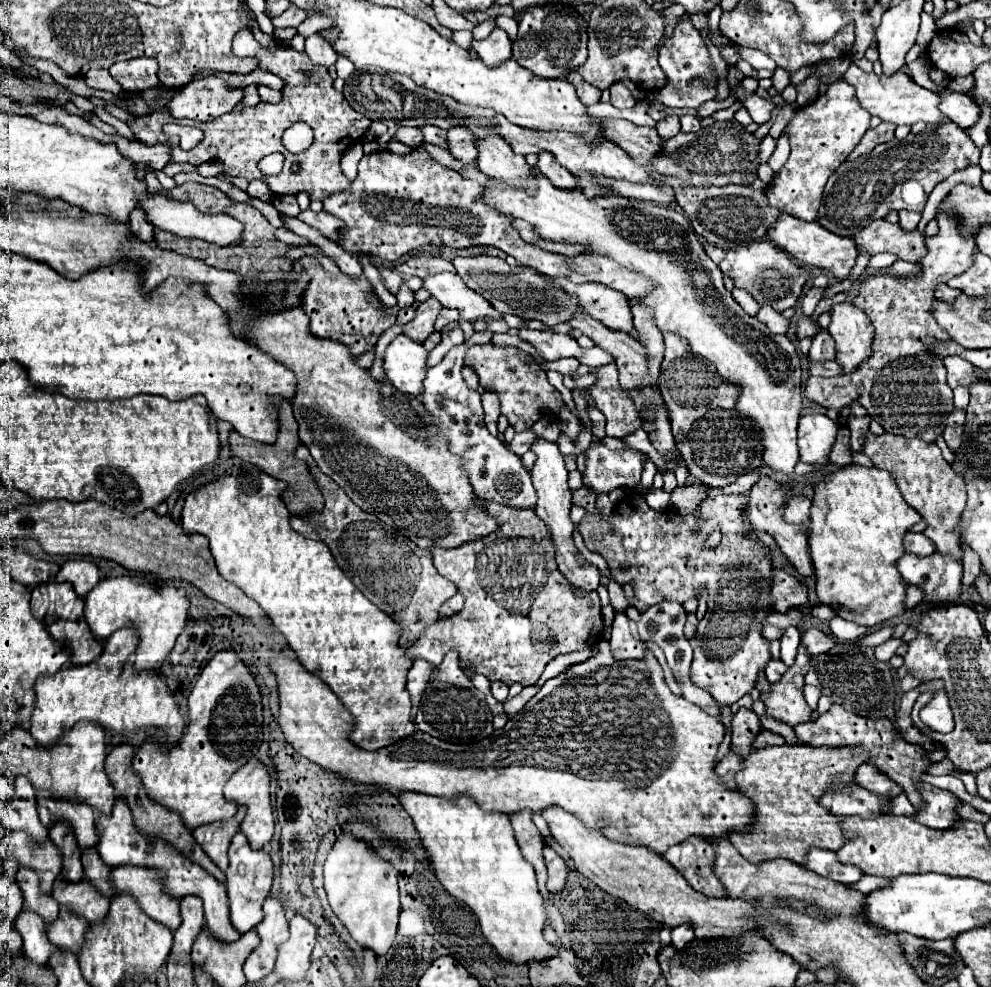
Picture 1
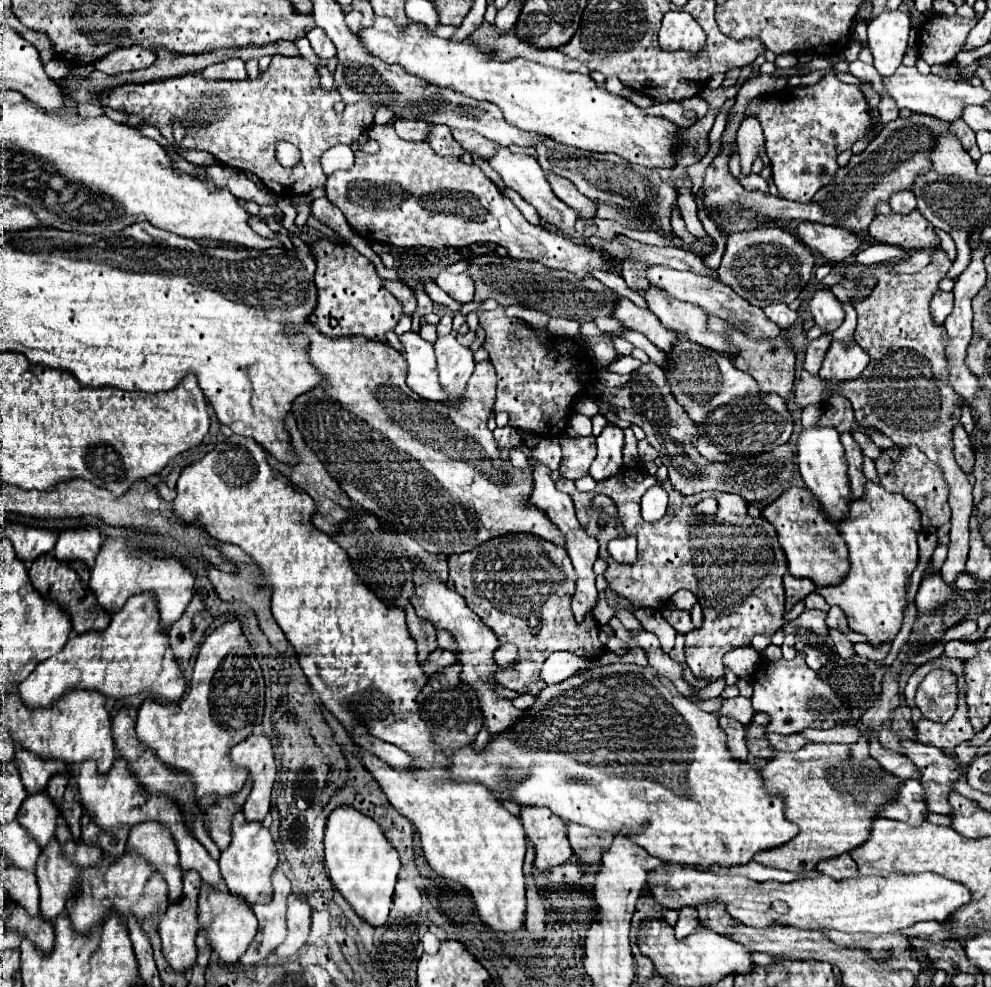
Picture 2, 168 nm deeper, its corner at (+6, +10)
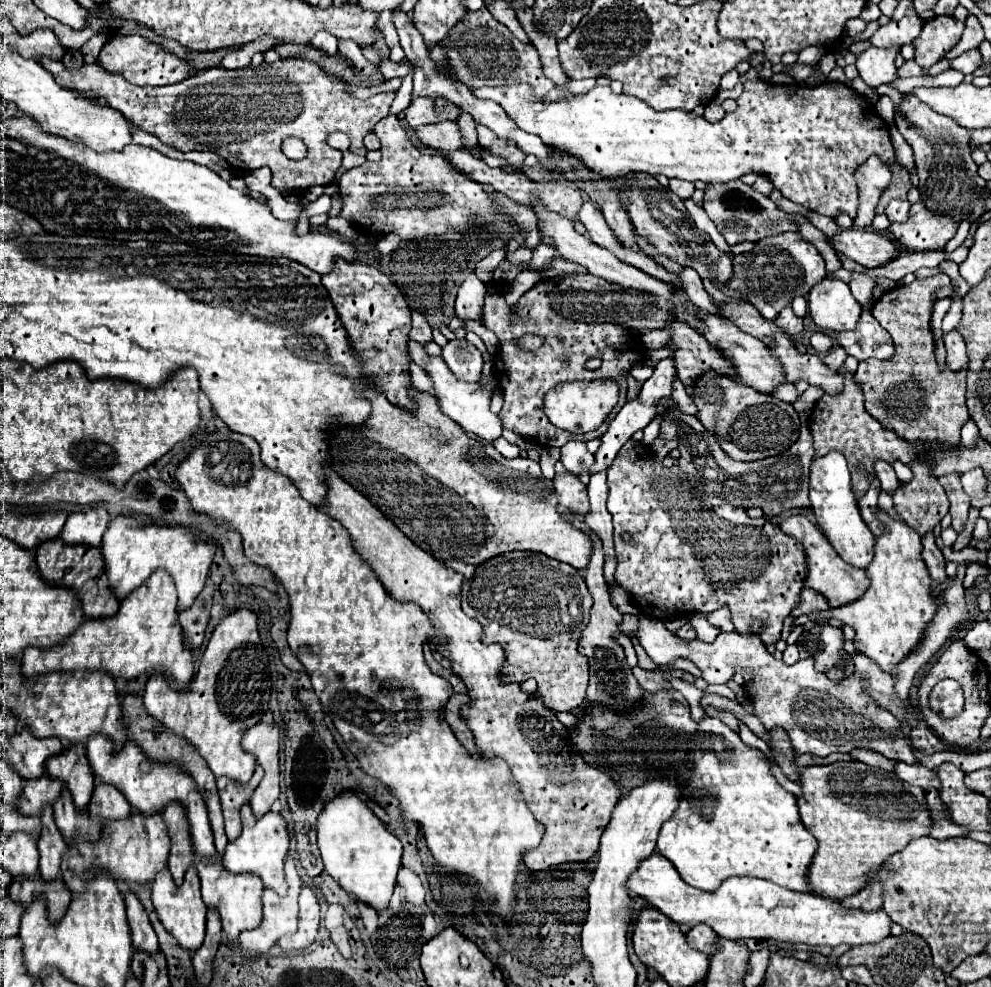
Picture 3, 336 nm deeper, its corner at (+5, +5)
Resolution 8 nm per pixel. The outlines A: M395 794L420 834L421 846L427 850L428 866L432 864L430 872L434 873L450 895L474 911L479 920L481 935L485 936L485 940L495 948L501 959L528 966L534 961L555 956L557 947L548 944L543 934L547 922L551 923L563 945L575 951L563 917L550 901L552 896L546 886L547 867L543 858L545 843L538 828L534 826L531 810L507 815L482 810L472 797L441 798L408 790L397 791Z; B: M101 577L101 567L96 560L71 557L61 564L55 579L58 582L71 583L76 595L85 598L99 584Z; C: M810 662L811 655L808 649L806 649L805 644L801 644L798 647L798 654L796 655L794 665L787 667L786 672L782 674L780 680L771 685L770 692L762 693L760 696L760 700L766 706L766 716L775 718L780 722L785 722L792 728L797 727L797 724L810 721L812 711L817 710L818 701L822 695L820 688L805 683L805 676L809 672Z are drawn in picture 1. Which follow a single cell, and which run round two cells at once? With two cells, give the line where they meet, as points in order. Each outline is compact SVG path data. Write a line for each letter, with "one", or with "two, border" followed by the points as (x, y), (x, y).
A: two, border (509, 815), (514, 839), (523, 857), (534, 870), (538, 891), (546, 901), (550, 901)
B: one
C: two, border (805, 683), (801, 691), (805, 702), (813, 710)

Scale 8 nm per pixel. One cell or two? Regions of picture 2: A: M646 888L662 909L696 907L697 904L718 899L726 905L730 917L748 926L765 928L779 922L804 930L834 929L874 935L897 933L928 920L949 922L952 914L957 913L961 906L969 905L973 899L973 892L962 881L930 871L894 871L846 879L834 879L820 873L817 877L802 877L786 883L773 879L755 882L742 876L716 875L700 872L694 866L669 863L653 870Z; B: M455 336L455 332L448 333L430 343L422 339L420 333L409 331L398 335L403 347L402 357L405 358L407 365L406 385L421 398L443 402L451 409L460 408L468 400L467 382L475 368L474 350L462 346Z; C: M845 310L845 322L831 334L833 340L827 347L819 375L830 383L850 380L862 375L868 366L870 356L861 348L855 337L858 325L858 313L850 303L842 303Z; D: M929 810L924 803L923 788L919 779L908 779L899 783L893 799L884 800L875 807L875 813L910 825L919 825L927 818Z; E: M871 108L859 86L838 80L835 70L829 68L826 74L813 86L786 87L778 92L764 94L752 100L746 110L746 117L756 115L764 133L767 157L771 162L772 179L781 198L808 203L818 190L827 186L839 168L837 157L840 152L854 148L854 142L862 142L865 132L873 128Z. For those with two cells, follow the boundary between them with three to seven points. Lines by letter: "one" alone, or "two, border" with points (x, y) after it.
A: one
B: two, border (433, 343), (438, 384), (447, 397), (445, 402)
C: two, border (854, 336), (847, 342), (841, 339), (833, 339)
D: one
E: one

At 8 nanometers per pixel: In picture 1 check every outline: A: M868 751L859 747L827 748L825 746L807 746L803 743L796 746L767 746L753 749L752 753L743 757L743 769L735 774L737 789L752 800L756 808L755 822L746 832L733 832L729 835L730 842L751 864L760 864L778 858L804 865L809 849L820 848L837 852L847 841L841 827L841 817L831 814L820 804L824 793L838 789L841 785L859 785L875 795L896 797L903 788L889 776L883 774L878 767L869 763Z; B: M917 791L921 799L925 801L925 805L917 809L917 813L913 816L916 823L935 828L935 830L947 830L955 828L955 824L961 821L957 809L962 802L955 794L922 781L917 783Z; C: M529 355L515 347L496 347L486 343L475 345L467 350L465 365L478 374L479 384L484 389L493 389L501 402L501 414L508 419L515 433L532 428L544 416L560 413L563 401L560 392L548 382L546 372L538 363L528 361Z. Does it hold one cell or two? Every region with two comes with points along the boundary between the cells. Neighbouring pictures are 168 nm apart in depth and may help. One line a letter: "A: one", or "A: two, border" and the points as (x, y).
A: two, border (868, 761), (862, 763), (854, 772), (854, 779), (857, 784)
B: one
C: one

